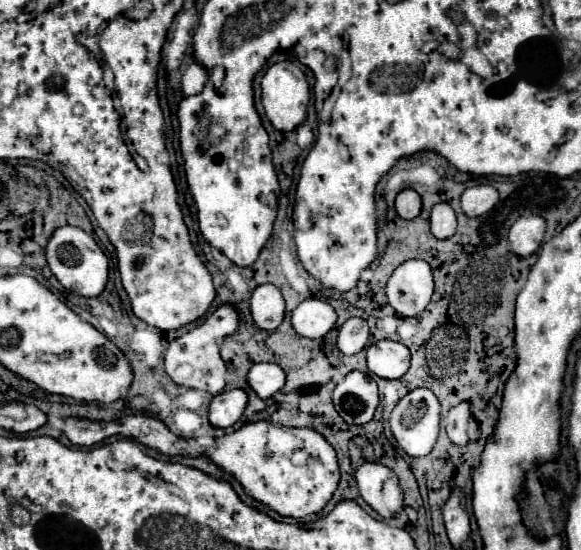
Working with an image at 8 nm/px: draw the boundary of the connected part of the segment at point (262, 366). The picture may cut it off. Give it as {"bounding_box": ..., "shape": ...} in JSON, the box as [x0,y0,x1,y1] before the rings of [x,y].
{"bounding_box":[248,363,286,399],"shape":[[[256,363],[248,373],[248,383],[260,399],[268,399],[284,387],[286,373],[278,363]]]}

